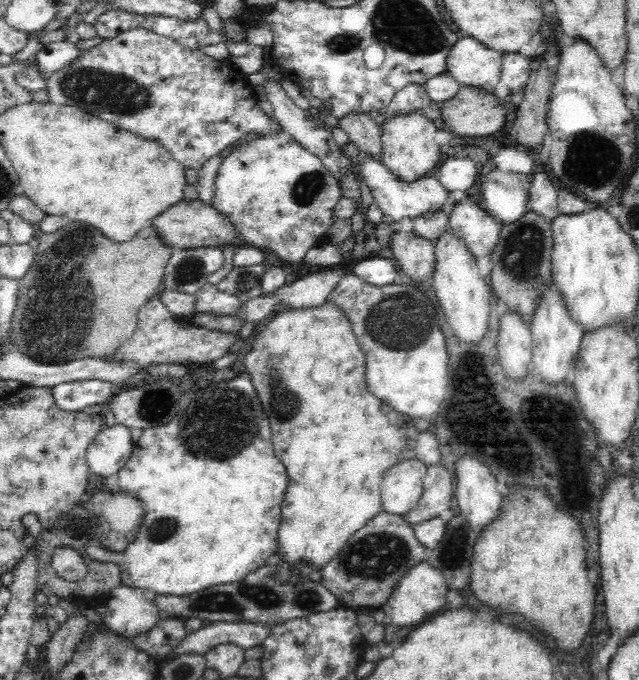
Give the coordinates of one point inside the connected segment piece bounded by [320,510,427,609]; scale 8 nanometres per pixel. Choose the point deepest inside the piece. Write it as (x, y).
(368, 565)

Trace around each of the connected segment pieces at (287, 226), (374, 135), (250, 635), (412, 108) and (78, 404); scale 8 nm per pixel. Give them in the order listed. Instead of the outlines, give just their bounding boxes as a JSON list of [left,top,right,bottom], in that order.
[[213,130,342,264],[337,112,381,155],[167,622,271,658],[380,84,431,122],[53,378,113,411]]

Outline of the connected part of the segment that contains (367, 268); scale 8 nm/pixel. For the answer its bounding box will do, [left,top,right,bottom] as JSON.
[349,258,399,286]

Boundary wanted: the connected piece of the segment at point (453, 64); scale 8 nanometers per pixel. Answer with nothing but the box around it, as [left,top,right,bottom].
[446,37,501,92]

